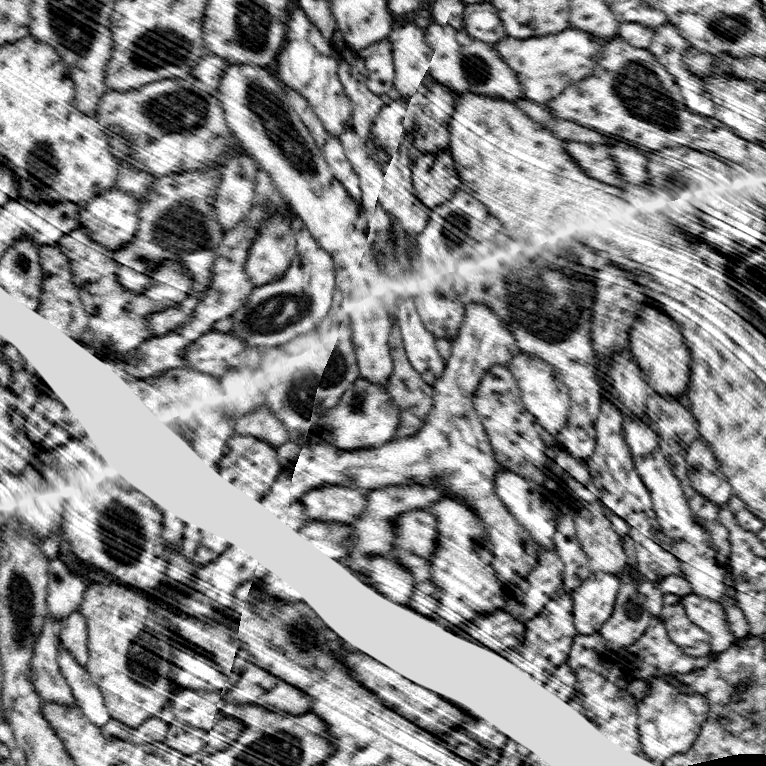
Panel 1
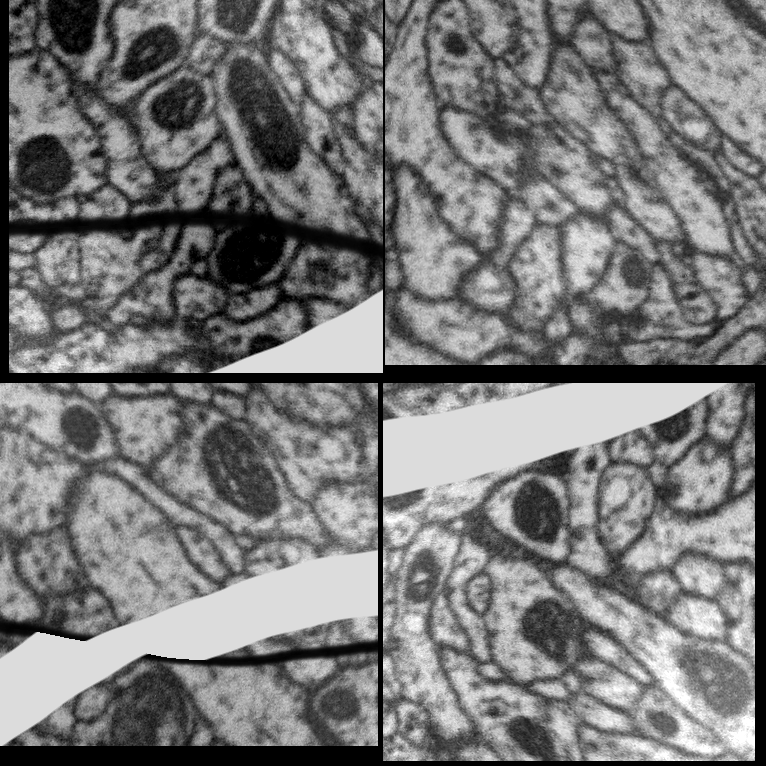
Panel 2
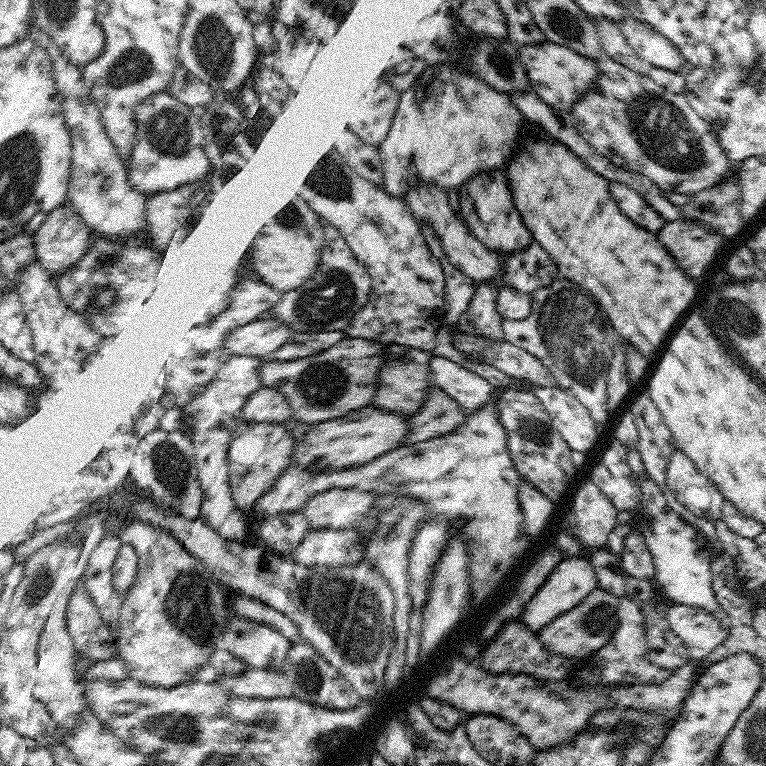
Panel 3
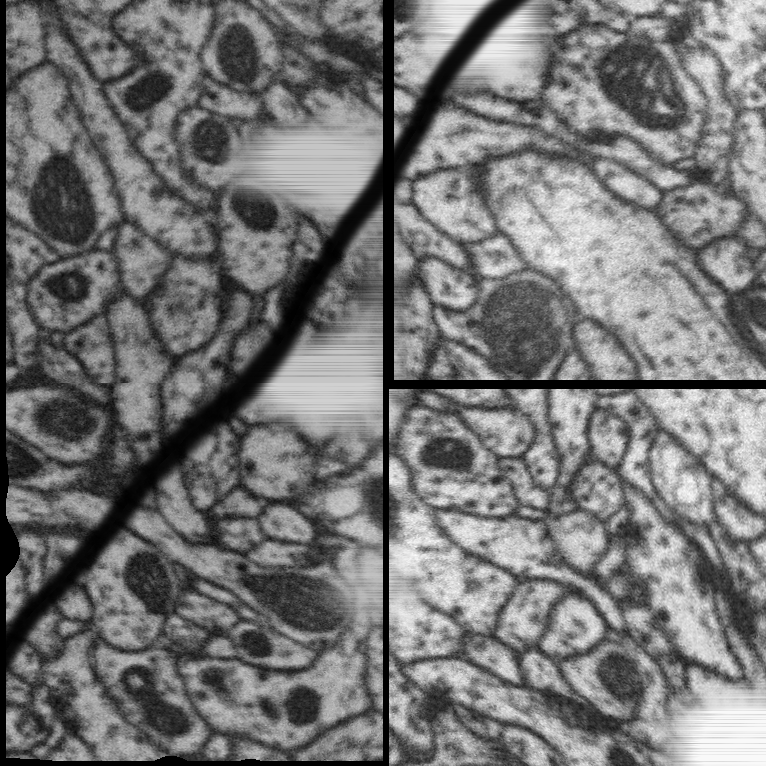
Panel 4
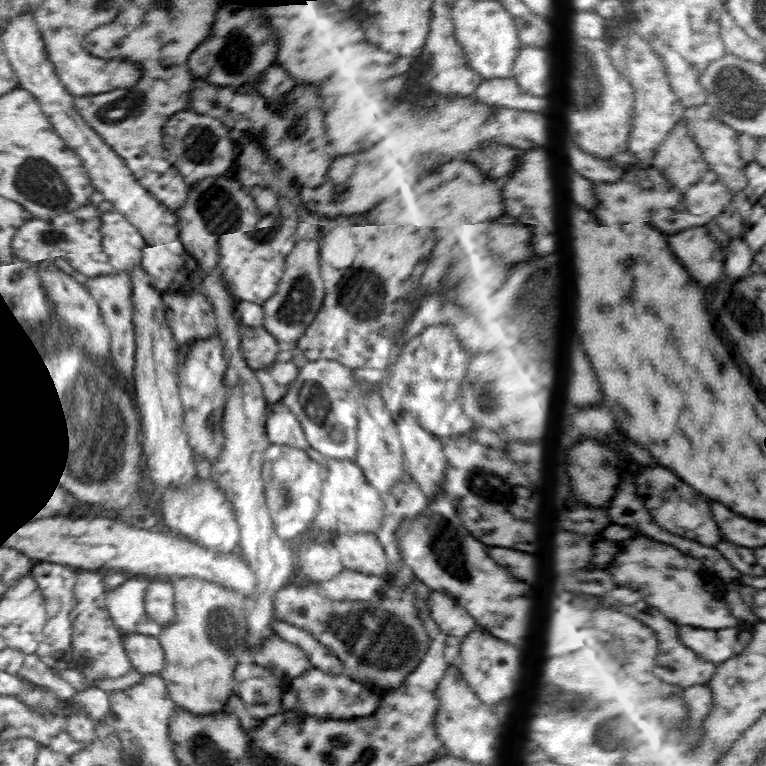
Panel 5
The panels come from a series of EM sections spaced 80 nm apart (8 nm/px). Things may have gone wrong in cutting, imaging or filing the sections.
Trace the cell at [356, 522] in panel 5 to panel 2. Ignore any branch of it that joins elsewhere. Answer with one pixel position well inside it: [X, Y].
[702, 478]

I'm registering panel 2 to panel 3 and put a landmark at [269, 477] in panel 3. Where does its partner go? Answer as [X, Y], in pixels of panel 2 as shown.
[641, 523]

